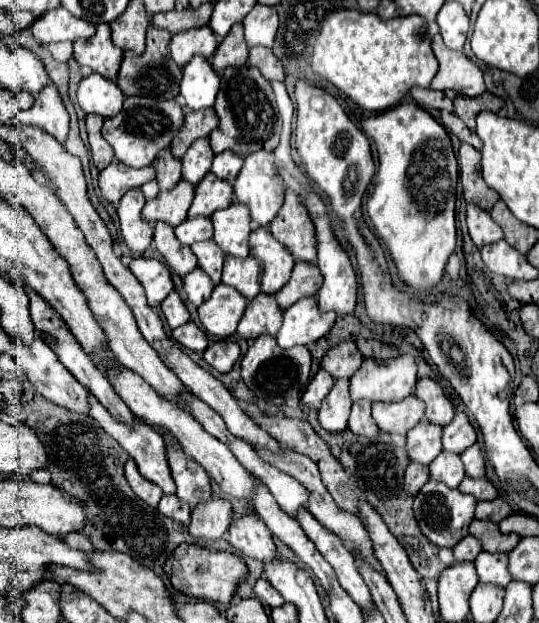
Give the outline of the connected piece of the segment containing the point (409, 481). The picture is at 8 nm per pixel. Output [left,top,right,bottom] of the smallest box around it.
[405,462,429,494]

